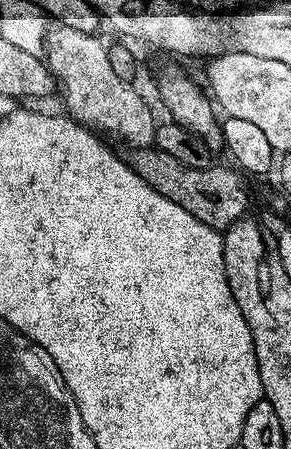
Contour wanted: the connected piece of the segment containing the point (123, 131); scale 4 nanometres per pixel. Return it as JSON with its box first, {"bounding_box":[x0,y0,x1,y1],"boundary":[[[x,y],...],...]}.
{"bounding_box":[44,22,157,147],"boundary":[[[56,22],[51,25],[47,29],[46,33],[46,53],[44,56],[45,63],[48,65],[48,68],[51,70],[52,75],[57,79],[57,81],[61,84],[62,92],[64,88],[64,102],[66,104],[65,111],[67,115],[72,117],[74,121],[78,124],[82,125],[83,127],[100,131],[101,133],[108,132],[110,134],[114,134],[120,138],[123,138],[124,141],[128,142],[131,147],[151,147],[155,143],[155,136],[156,136],[156,125],[157,119],[154,118],[154,114],[146,102],[145,98],[135,89],[136,86],[132,84],[127,84],[119,78],[118,74],[115,73],[113,68],[111,68],[110,63],[110,56],[108,54],[108,44],[105,41],[100,41],[101,37],[96,34],[84,34],[82,30],[76,30],[71,28],[70,26],[66,26],[65,24]]]}

